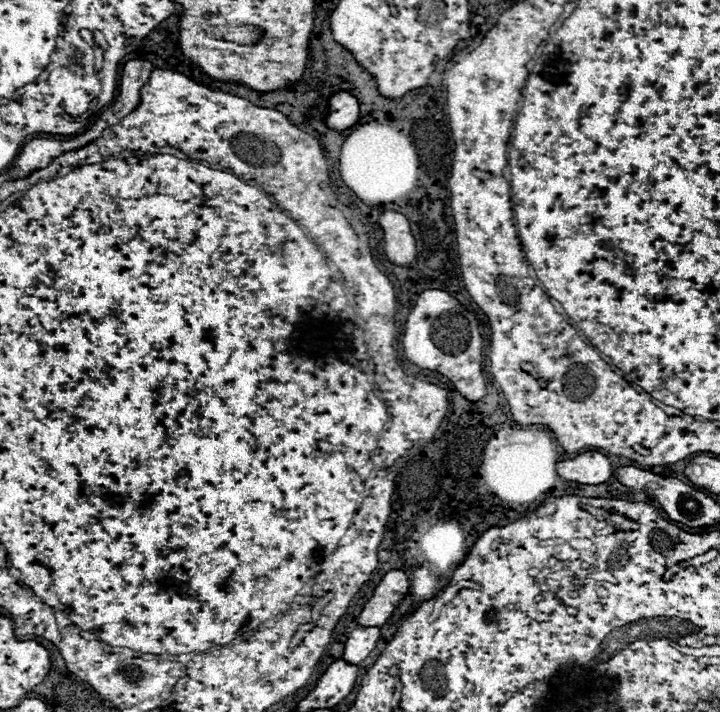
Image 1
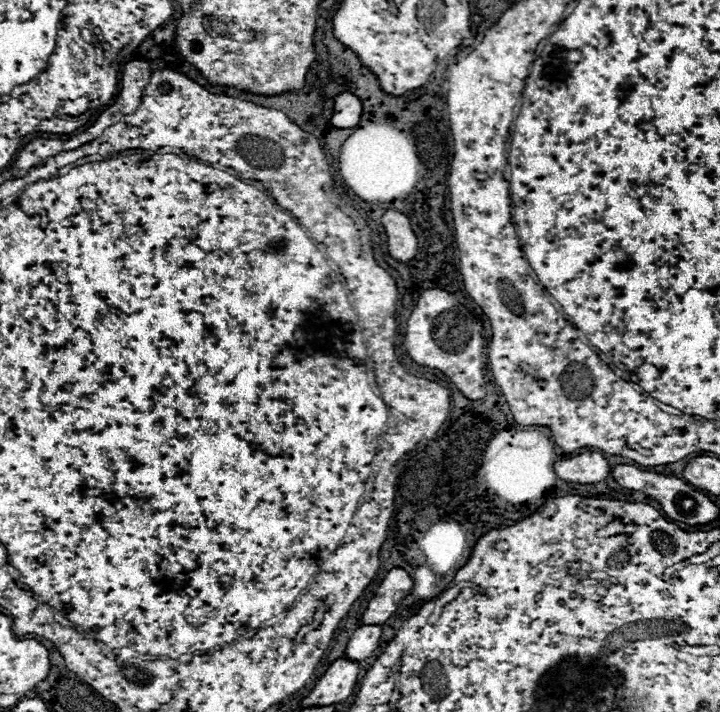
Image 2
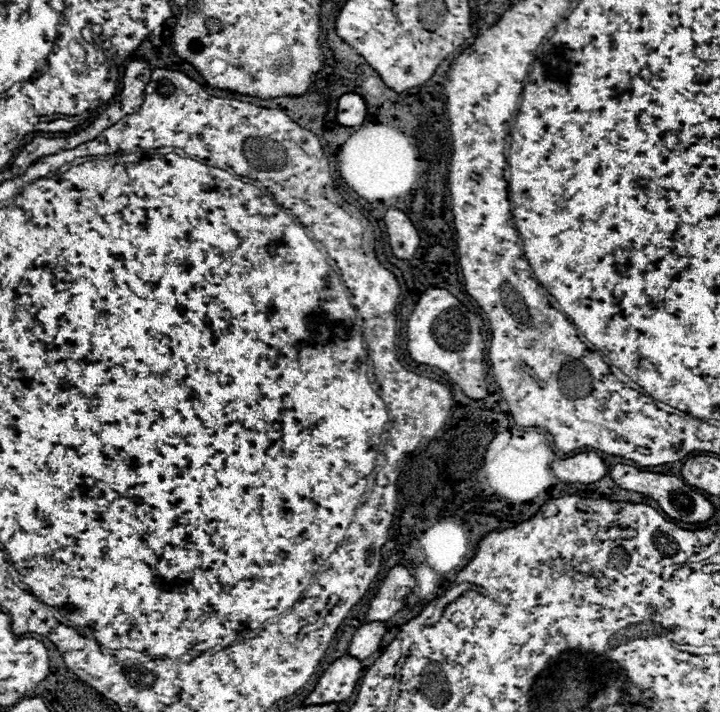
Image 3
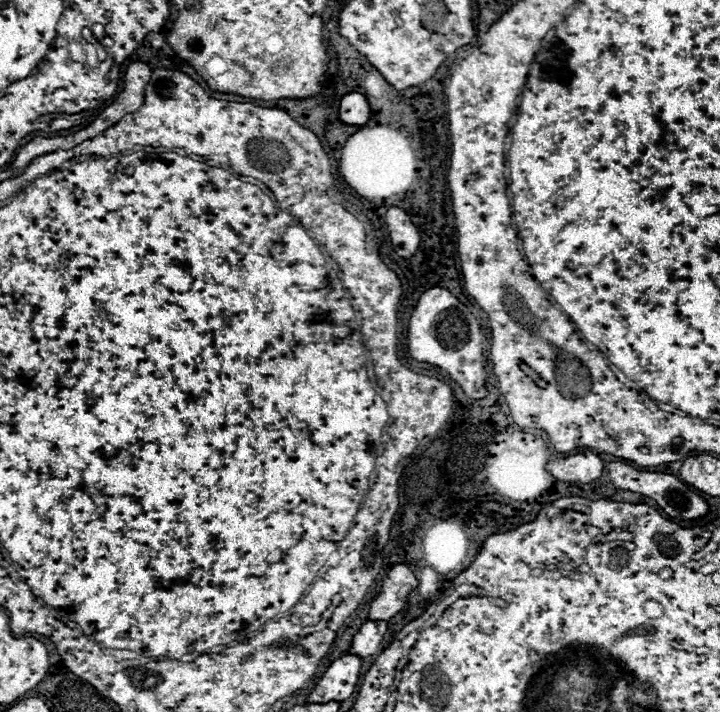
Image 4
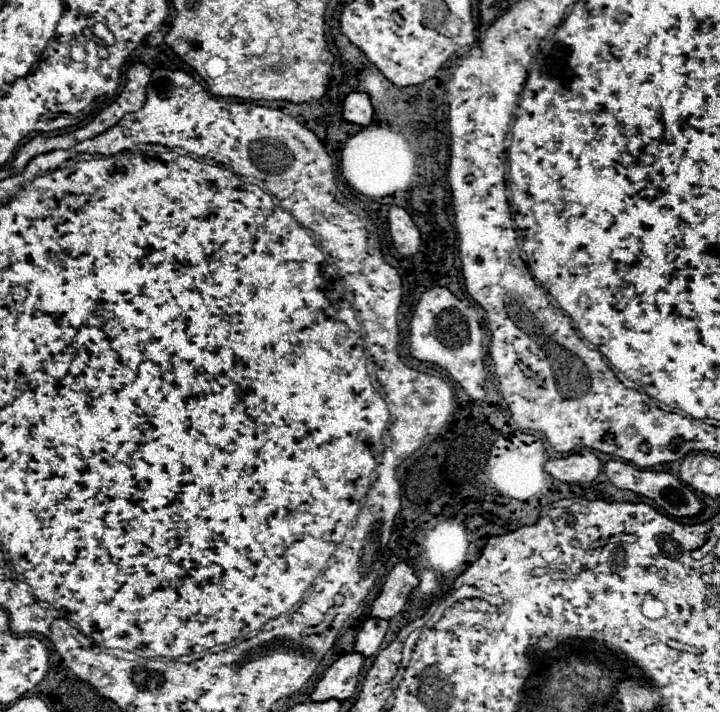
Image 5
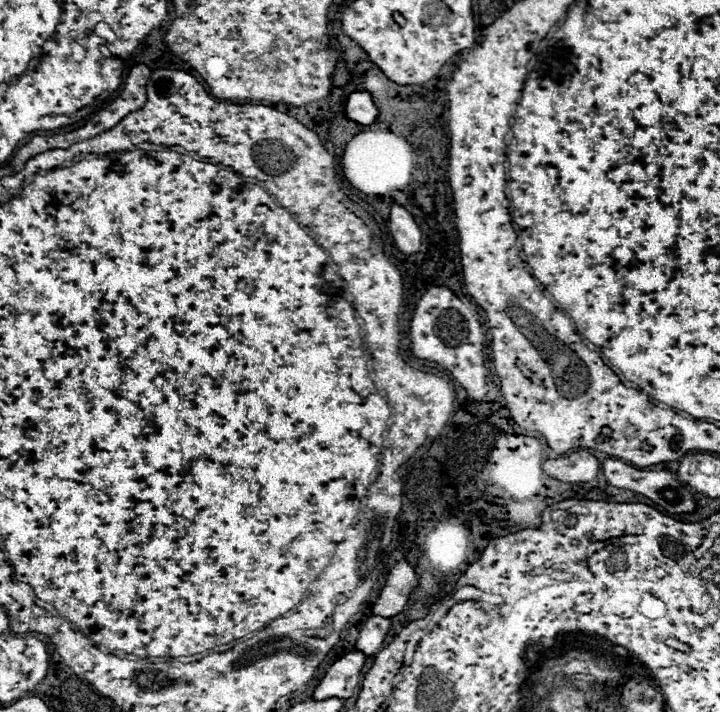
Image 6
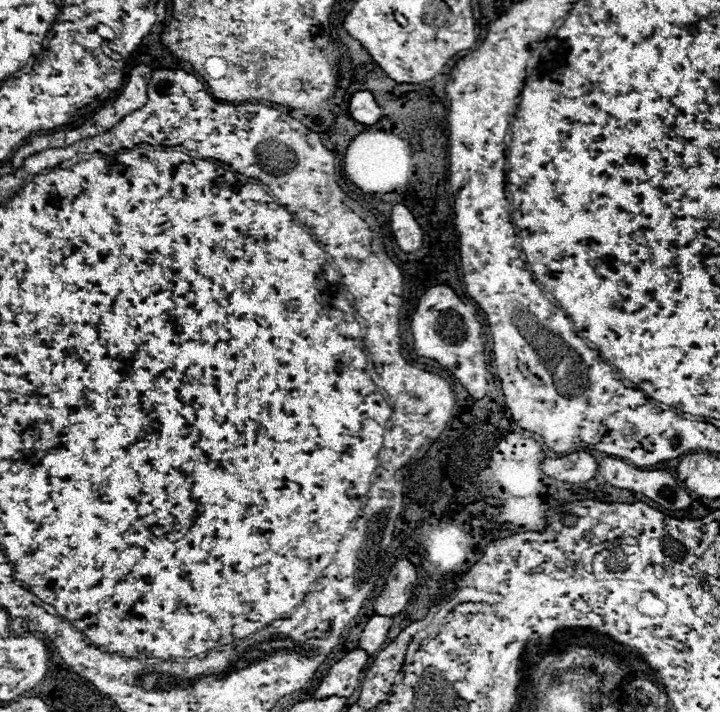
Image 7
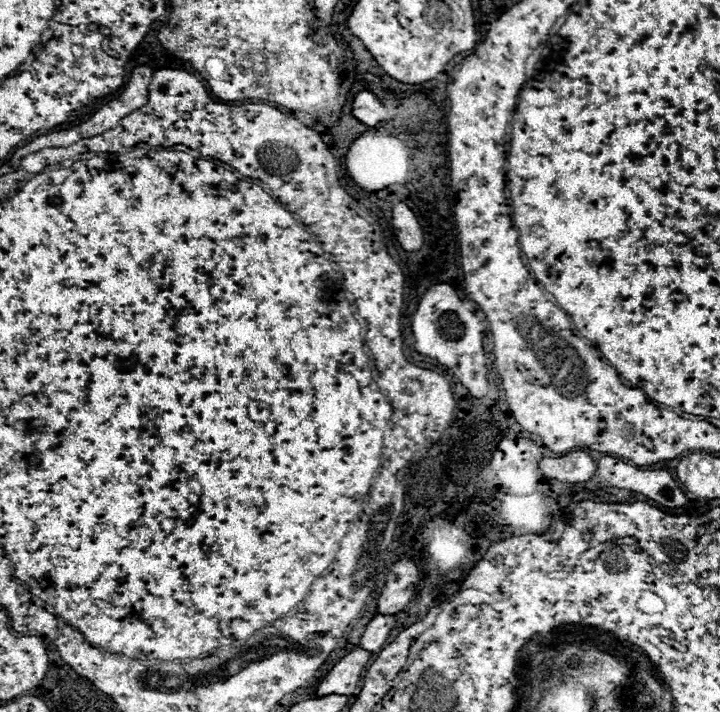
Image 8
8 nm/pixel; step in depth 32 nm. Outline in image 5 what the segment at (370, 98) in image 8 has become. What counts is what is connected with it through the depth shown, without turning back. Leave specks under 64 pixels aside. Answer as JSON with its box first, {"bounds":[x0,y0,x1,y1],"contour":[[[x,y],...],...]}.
{"bounds":[342,92,374,126],"contour":[[[360,92],[348,94],[344,100],[344,106],[342,106],[342,116],[346,122],[354,122],[360,126],[370,124],[374,118],[374,108],[372,108],[370,96],[360,94]]]}

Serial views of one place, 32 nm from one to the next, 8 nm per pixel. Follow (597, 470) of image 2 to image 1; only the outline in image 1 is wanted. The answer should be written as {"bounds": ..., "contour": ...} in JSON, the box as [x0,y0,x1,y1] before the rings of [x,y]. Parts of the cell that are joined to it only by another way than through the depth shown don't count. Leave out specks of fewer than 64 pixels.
{"bounds":[558,451,612,484],"contour":[[[588,451],[576,458],[558,462],[558,476],[568,482],[580,484],[602,484],[612,476],[610,460],[599,451]]]}

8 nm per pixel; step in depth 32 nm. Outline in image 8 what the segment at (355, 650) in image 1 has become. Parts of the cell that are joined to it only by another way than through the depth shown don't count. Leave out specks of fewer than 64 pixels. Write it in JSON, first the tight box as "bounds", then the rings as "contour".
{"bounds":[360,614,396,654],"contour":[[[376,614],[370,620],[370,624],[366,626],[366,630],[360,638],[360,646],[364,650],[368,650],[370,654],[378,654],[384,648],[386,640],[388,640],[388,634],[394,628],[394,624],[396,624],[394,614]]]}

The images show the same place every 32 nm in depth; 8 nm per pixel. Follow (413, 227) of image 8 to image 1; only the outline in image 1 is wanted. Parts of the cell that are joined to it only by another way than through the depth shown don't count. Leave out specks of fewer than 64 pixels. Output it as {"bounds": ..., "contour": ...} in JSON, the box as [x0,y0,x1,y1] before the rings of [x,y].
{"bounds":[380,210,416,264],"contour":[[[386,210],[380,216],[380,226],[384,230],[386,254],[394,264],[408,264],[416,256],[416,240],[410,230],[410,222],[404,214]]]}

